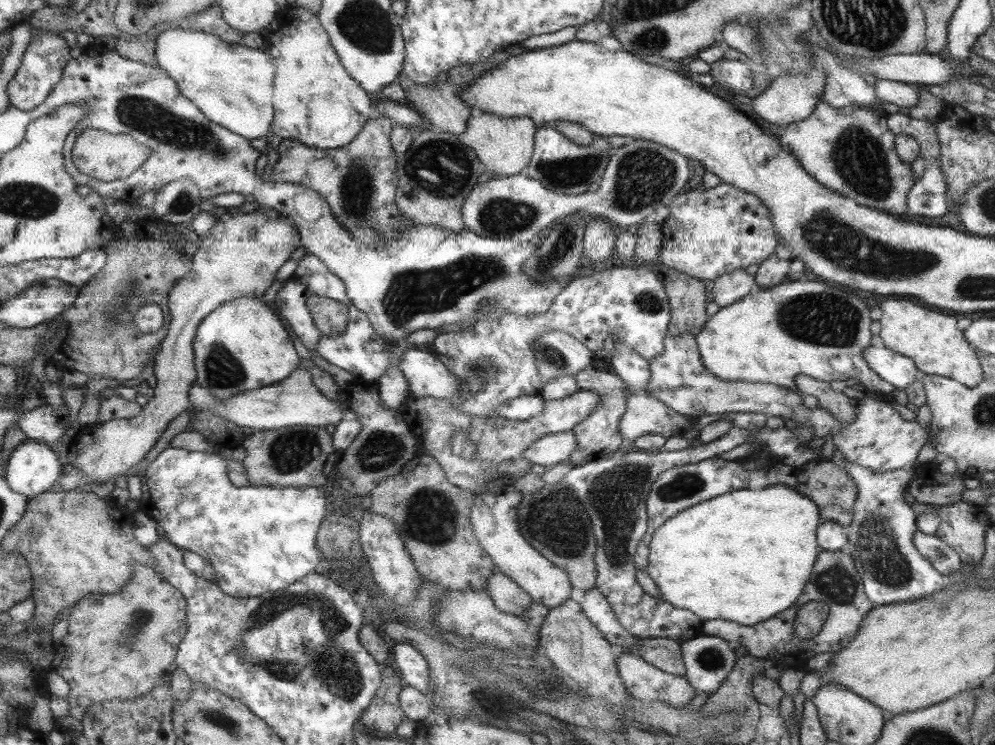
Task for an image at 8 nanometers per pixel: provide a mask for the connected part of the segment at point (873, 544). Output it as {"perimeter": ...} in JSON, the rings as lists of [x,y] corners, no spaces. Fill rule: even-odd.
{"perimeter":[[[848,460],[845,464],[843,470],[851,476],[858,491],[852,521],[844,527],[848,538],[846,550],[863,579],[868,599],[875,606],[911,602],[947,588],[948,575],[937,571],[911,539],[920,516],[909,504],[909,498],[905,498],[909,482],[914,478],[914,467],[876,472]]]}

